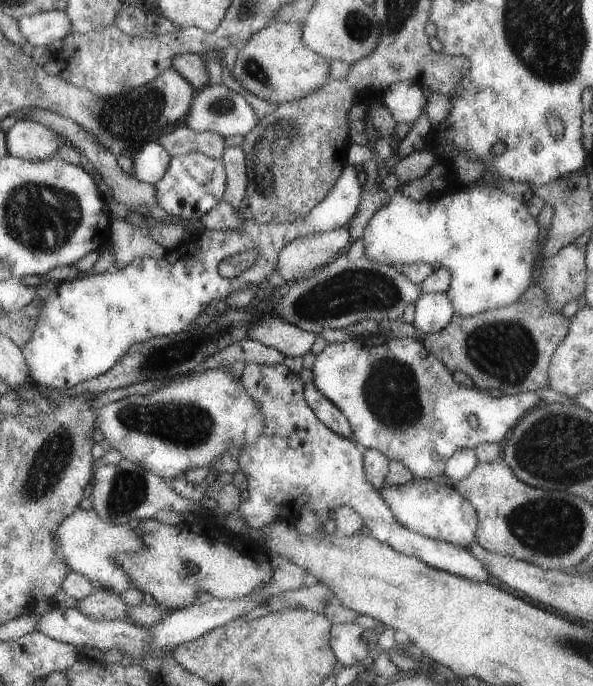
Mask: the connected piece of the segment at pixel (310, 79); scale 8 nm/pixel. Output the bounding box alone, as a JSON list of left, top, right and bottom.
[232,21,331,103]

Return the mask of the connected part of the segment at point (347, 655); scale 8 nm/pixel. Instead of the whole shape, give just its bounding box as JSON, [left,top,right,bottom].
[330,623,380,668]

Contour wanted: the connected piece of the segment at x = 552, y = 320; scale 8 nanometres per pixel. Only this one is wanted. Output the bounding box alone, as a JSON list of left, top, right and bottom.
[380,285,570,395]

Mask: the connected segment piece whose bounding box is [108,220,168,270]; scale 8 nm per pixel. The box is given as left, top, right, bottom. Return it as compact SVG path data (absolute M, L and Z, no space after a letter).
M126 220L112 222L108 244L112 245L116 257L115 270L125 268L137 259L145 257L158 259L168 254L166 248L152 240L147 231Z

